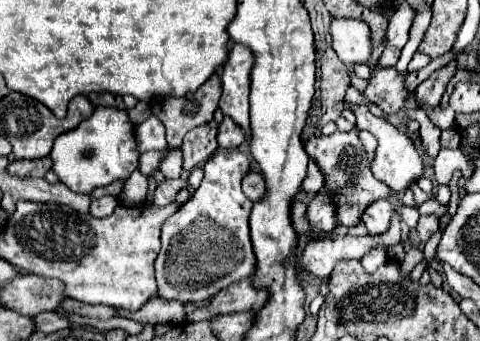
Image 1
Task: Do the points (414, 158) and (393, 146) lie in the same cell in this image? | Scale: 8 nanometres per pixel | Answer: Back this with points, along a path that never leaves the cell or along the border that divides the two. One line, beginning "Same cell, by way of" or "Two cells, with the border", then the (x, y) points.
Same cell, by way of (404, 154)

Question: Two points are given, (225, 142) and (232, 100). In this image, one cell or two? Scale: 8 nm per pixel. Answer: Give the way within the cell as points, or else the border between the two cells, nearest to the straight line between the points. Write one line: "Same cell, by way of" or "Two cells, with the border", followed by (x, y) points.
Two cells, with the border (225, 116), (230, 117), (230, 119), (232, 119), (232, 121), (234, 121), (234, 123), (238, 125), (238, 127), (242, 129), (242, 131), (248, 137)

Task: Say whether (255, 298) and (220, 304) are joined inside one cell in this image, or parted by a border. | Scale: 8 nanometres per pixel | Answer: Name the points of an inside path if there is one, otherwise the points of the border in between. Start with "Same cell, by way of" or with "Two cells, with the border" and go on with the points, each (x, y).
Same cell, by way of (237, 304)

